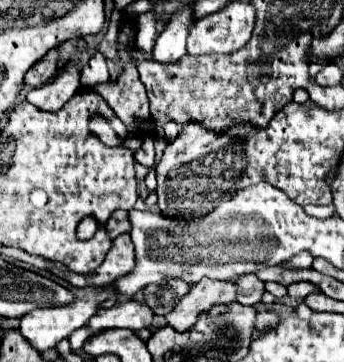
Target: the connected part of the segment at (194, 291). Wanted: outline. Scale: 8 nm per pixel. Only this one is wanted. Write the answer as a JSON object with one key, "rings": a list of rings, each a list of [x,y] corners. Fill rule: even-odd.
{"rings":[[[202,279],[190,287],[182,301],[166,315],[166,323],[176,331],[186,331],[196,323],[202,311],[208,311],[216,303],[230,303],[236,299],[236,283],[222,283],[214,279]]]}

